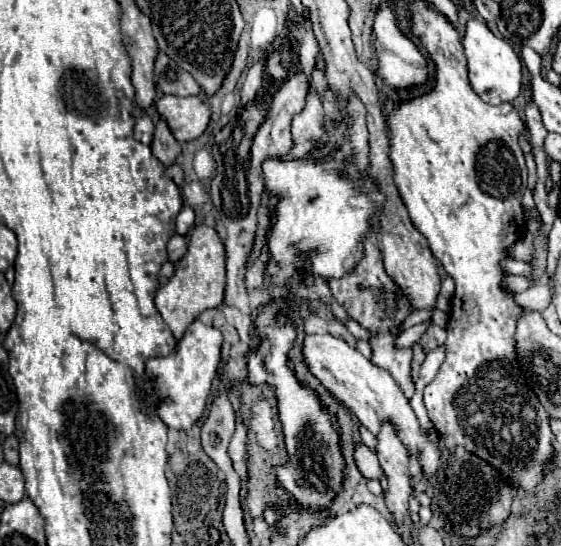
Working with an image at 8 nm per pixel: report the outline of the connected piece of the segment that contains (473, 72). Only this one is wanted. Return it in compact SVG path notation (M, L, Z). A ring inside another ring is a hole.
M469 19L465 25L463 35L463 47L469 61L469 83L473 91L491 105L499 105L503 101L513 101L521 93L521 61L519 55L513 51L513 47L503 41L501 37L495 37L489 27L481 19Z

